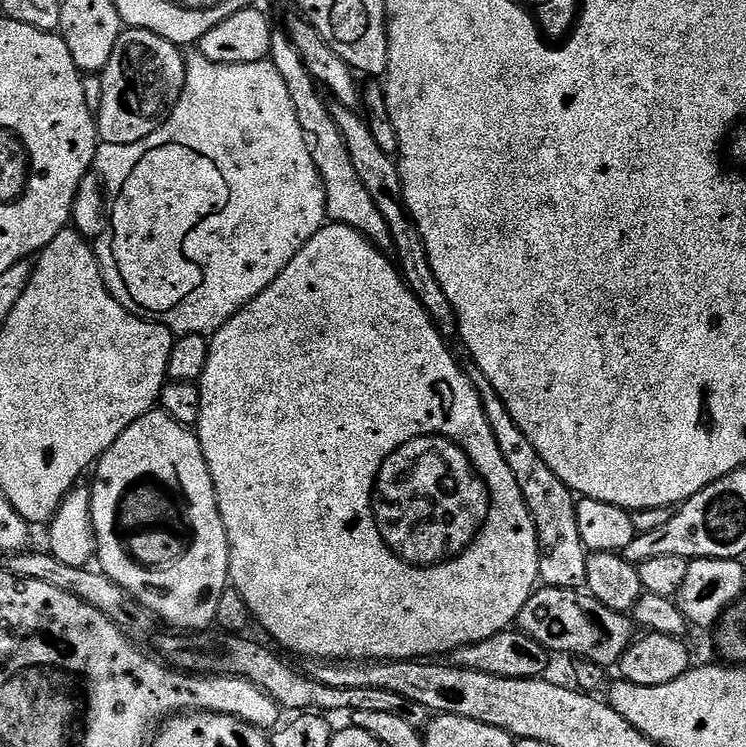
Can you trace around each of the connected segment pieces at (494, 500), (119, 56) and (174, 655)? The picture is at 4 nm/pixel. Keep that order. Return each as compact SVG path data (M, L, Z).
M328 222L328 223L325 223L325 225L324 225L324 227L323 227L323 228L320 228L320 229L319 229L319 230L318 230L318 234L314 234L314 238L310 238L310 242L306 242L306 246L302 246L302 250L298 250L298 254L294 254L294 258L293 258L293 259L292 259L292 261L291 261L291 262L290 262L290 266L286 266L286 270L282 270L282 274L281 274L281 275L280 275L280 276L279 276L279 277L278 277L278 278L274 278L274 282L270 282L270 286L266 286L266 290L262 290L262 294L258 294L258 298L254 298L254 299L253 299L253 300L252 300L252 301L251 301L251 302L250 302L250 303L248 303L248 305L246 305L246 306L245 306L245 307L244 307L244 308L243 308L243 309L242 309L242 310L241 310L241 312L239 312L239 313L238 313L238 314L234 314L234 315L233 315L233 316L232 316L232 317L230 317L230 319L228 319L228 321L226 321L226 323L224 323L224 324L223 324L223 326L222 326L222 327L221 327L221 328L220 328L220 329L218 329L218 330L217 330L217 332L215 332L215 334L214 334L214 335L213 335L213 336L212 336L212 337L211 337L211 340L210 340L210 358L206 358L206 370L205 370L205 371L204 371L204 372L203 372L203 373L202 373L202 374L201 374L201 376L200 376L200 378L199 378L199 381L198 381L198 383L199 383L199 386L200 386L200 393L201 393L201 394L202 394L202 414L201 414L201 415L200 415L200 421L198 421L198 423L197 423L197 424L195 424L195 426L194 426L194 431L195 431L195 433L196 433L196 435L197 435L197 436L199 436L199 437L200 437L200 445L201 445L201 446L202 446L202 454L203 454L203 455L204 455L204 457L205 457L205 458L206 458L206 466L207 466L207 467L208 467L208 469L209 469L209 470L210 470L210 478L211 478L211 479L212 479L212 481L213 481L213 482L214 482L214 490L215 490L215 491L216 491L216 501L217 501L217 502L218 502L218 510L219 510L219 511L220 511L220 513L221 513L221 514L222 514L222 522L223 522L223 523L224 523L224 529L225 529L225 530L226 530L226 538L227 538L227 539L228 539L228 578L229 578L229 581L230 581L230 584L231 584L231 587L233 587L233 588L235 588L235 590L236 590L236 592L237 592L237 593L238 593L238 594L242 594L242 598L246 598L246 606L250 606L250 610L251 610L251 611L252 611L252 618L253 618L253 621L255 621L255 623L256 623L256 624L257 624L257 625L259 625L259 624L261 624L261 626L262 626L262 627L264 627L264 628L265 628L265 630L266 630L266 631L268 631L268 632L269 632L269 634L270 634L270 635L272 635L272 636L273 636L273 638L274 638L274 639L276 639L276 640L277 640L277 642L278 642L278 643L280 643L280 644L281 644L281 646L282 646L282 647L284 647L284 648L285 648L285 650L284 650L284 649L283 649L283 651L284 651L284 652L285 652L285 653L288 653L288 652L297 652L297 654L298 654L298 655L300 655L300 656L313 656L313 658L314 658L314 659L313 659L313 661L316 661L316 662L383 662L383 661L386 661L386 660L419 660L419 659L421 659L421 658L440 658L440 657L443 657L443 656L440 656L440 655L442 655L442 654L443 654L443 652L445 652L445 654L451 654L451 653L453 653L453 652L455 652L455 651L456 651L456 649L458 649L458 648L468 648L468 647L469 647L469 646L471 646L471 644L477 644L477 643L478 643L478 642L482 642L482 641L483 641L483 640L485 640L485 639L486 639L486 638L490 638L490 637L491 637L491 636L493 636L493 635L494 635L494 634L498 634L498 633L499 633L499 632L506 632L506 631L509 631L509 629L511 629L511 628L512 628L512 627L513 627L513 625L515 625L515 624L516 624L516 623L517 623L517 621L519 621L519 618L520 618L520 611L521 611L521 610L522 610L522 606L526 606L526 602L527 602L527 601L528 601L528 600L529 600L529 599L530 599L530 598L531 598L531 597L532 597L532 594L533 594L533 592L535 592L535 591L537 591L537 588L538 588L538 585L539 585L539 584L540 584L540 583L541 583L541 578L540 578L540 536L539 536L539 534L538 534L538 533L537 533L537 532L536 532L536 526L535 526L535 518L534 518L534 517L533 517L533 516L532 516L532 514L531 514L531 510L530 510L530 509L529 509L529 508L528 508L528 504L527 504L527 500L526 500L526 498L524 498L524 497L523 497L523 494L522 494L522 488L521 488L521 487L520 487L520 486L519 486L519 484L518 484L518 480L517 480L517 479L516 479L516 477L515 477L515 476L514 476L514 470L510 470L510 465L509 465L509 463L508 463L508 462L506 462L506 458L504 458L504 457L503 457L503 454L502 454L502 451L500 451L500 450L499 450L499 446L498 446L498 441L497 441L497 439L496 439L496 438L495 438L495 436L494 436L494 430L492 430L492 429L491 429L491 426L490 426L490 421L489 421L489 419L488 419L488 417L487 417L487 416L486 416L486 410L484 410L484 409L483 409L483 404L482 404L482 398L481 398L481 397L480 397L480 396L479 396L479 390L478 390L478 389L476 389L476 388L475 388L475 386L474 386L474 385L473 385L473 384L472 384L472 382L471 382L471 378L470 378L470 376L469 376L469 373L468 373L468 372L467 372L467 371L465 371L465 369L464 369L464 368L463 368L463 370L462 370L462 369L460 369L460 368L459 368L459 366L458 366L458 365L456 365L456 360L455 360L455 358L454 358L454 357L452 357L452 352L451 352L451 350L450 350L450 349L448 349L448 344L447 344L447 342L446 342L446 341L444 341L444 340L443 340L443 338L442 338L442 337L440 337L440 332L439 332L439 330L438 330L438 329L436 329L436 324L435 324L435 322L434 322L434 321L432 321L432 316L431 316L431 314L430 314L430 313L428 313L428 312L427 312L427 310L426 310L426 309L424 309L424 307L426 307L426 304L425 304L425 301L423 301L423 300L420 300L420 299L418 299L418 298L417 298L417 297L416 297L416 296L415 296L415 294L414 294L414 293L413 293L413 292L412 292L412 291L411 291L411 289L409 289L409 288L408 288L408 284L407 284L407 282L406 282L406 281L405 281L405 280L404 280L404 277L403 277L403 276L402 276L402 275L401 275L401 270L400 270L400 268L399 268L399 267L397 267L397 265L396 265L396 264L395 264L395 263L393 263L393 261L392 261L392 260L391 260L391 262L390 262L390 261L388 261L388 260L387 260L387 258L386 258L386 257L384 257L384 256L387 256L387 255L385 255L385 253L384 253L384 252L383 252L383 251L381 251L381 249L379 249L379 248L377 248L377 247L376 247L376 245L375 245L375 244L373 244L373 243L372 243L372 241L371 241L371 240L368 240L368 239L367 239L367 238L365 238L365 236L363 236L363 235L362 235L362 233L361 233L361 232L359 232L359 231L358 231L358 230L354 230L354 229L353 229L353 228L351 228L351 227L350 227L350 226L346 226L346 225L345 225L345 224L337 224L337 223L335 223L335 222Z
M128 28L121 31L118 42L114 46L114 54L110 54L110 62L100 76L102 82L102 110L96 116L98 136L106 144L133 144L142 142L154 130L163 126L174 106L180 101L180 95L186 82L186 56L177 45L163 40L158 34L147 32L141 28Z
M168 634L172 636L160 636L156 640L155 651L159 659L163 660L170 668L177 668L180 672L193 674L224 673L230 676L240 676L243 680L249 680L254 686L258 686L270 698L274 698L281 709L288 714L304 714L309 710L315 710L320 714L328 712L361 712L362 710L374 710L377 714L398 714L408 717L410 726L421 730L427 728L434 715L426 706L419 702L410 702L402 698L402 694L394 694L390 690L370 690L366 686L354 686L353 688L339 688L338 686L326 686L322 682L313 680L311 675L295 672L283 655L275 656L268 648L255 644L248 638L232 638L224 648L224 653L219 656L208 648L195 648L189 637L184 634Z

